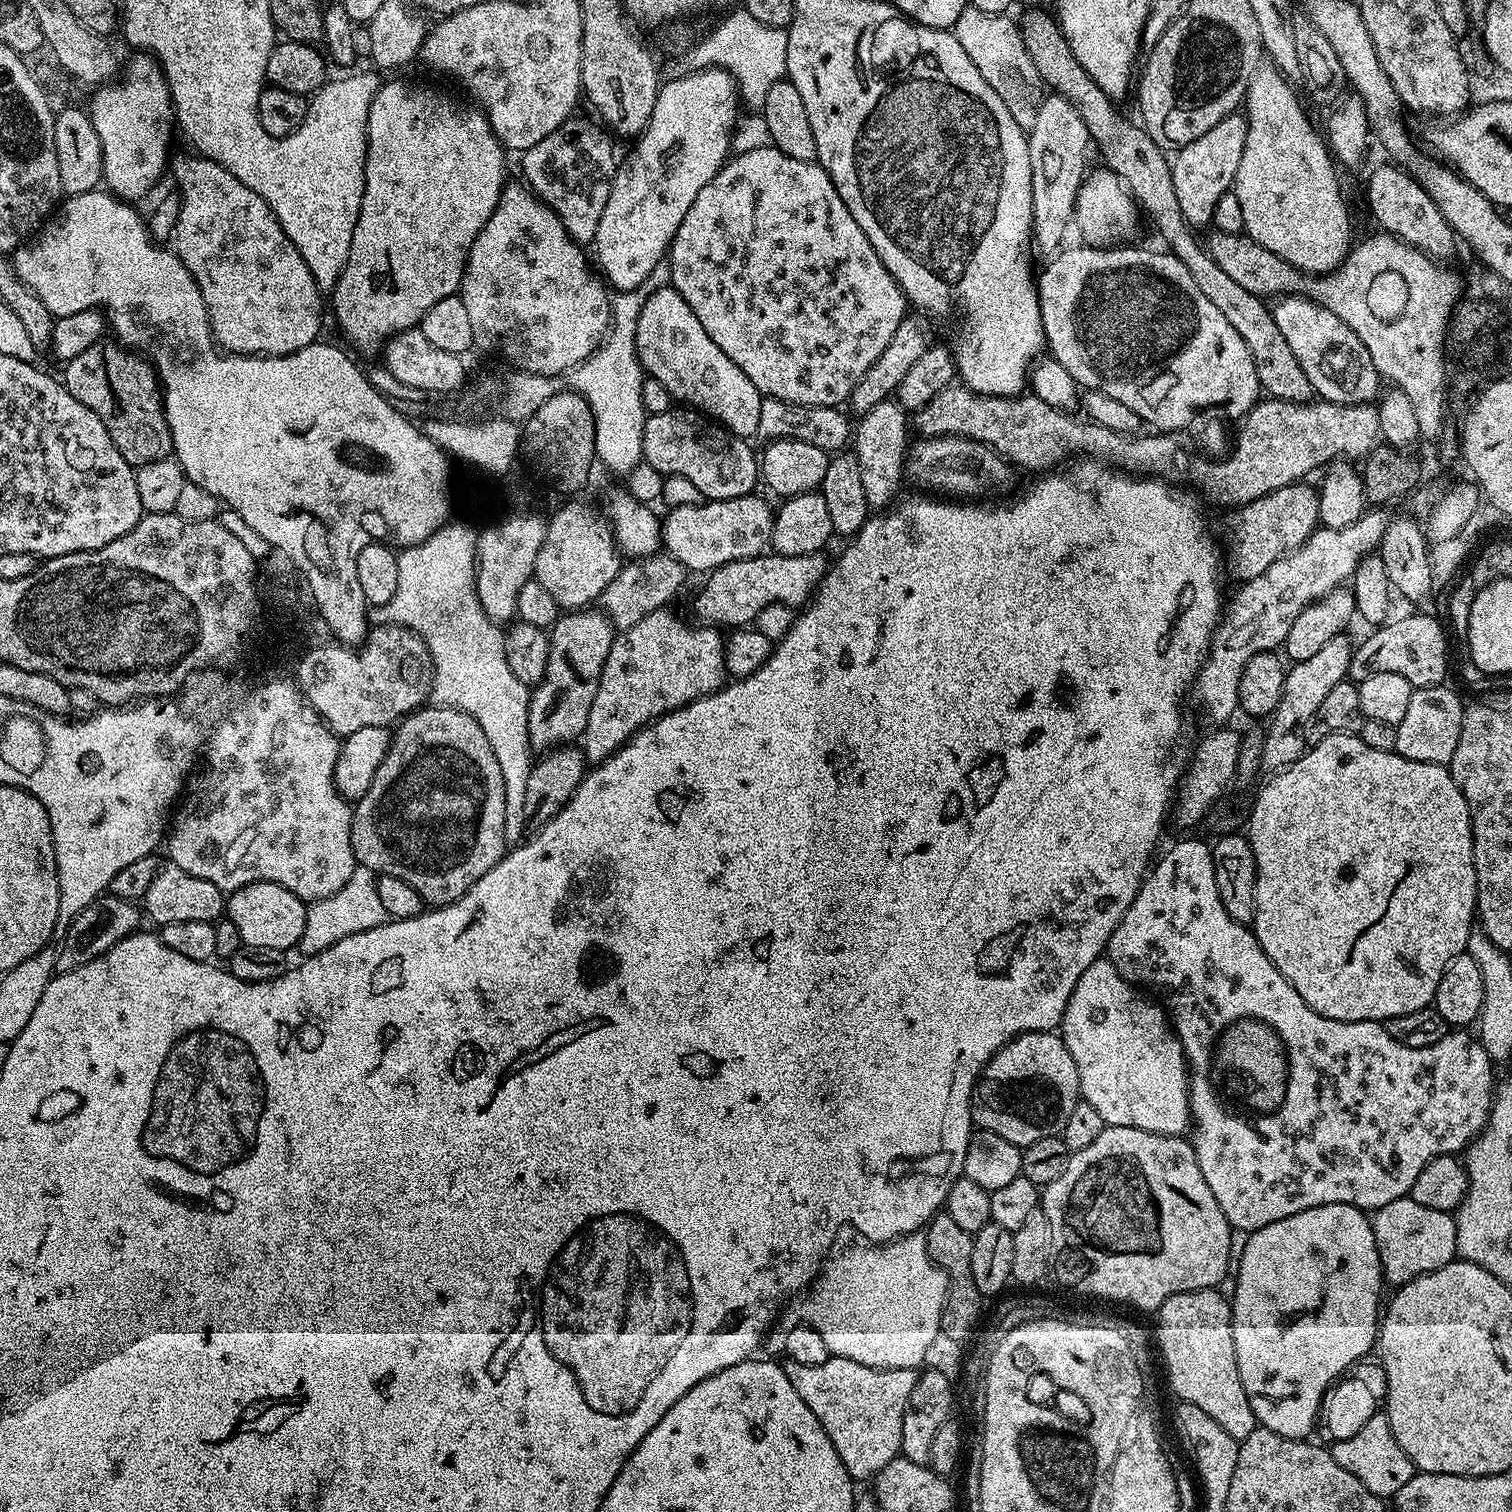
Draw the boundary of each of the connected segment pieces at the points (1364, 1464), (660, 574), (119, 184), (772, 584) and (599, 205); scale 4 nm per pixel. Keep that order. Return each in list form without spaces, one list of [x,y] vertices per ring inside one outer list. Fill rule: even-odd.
[[[1384,1410],[1376,1411],[1364,1423],[1362,1430],[1358,1430],[1358,1434],[1350,1434],[1350,1438],[1335,1441],[1330,1451],[1338,1466],[1350,1470],[1350,1474],[1354,1474],[1354,1478],[1358,1478],[1358,1482],[1370,1490],[1370,1494],[1381,1498],[1392,1498],[1418,1472],[1410,1462],[1406,1450],[1398,1446],[1388,1425],[1388,1413]]]
[[[657,554],[633,559],[625,563],[614,582],[602,590],[598,604],[613,629],[623,630],[642,622],[646,614],[654,614],[654,610],[671,605],[672,599],[680,592],[684,584],[686,569],[683,568],[673,556]]]
[[[136,54],[136,57],[133,58],[132,61],[128,64],[128,69],[124,72],[124,84],[116,84],[117,82],[109,82],[103,86],[97,87],[95,89],[96,92],[92,96],[92,108],[90,107],[90,115],[92,121],[94,122],[94,130],[98,130],[98,142],[102,144],[102,160],[104,166],[104,178],[102,181],[103,187],[107,189],[107,191],[111,192],[114,196],[119,196],[121,200],[125,202],[137,202],[136,200],[140,200],[144,195],[147,194],[148,191],[151,190],[152,187],[155,186],[156,183],[160,180],[160,175],[165,175],[166,169],[170,164],[170,155],[168,156],[168,147],[172,144],[172,128],[174,132],[174,113],[172,111],[172,95],[170,94],[170,90],[168,89],[168,80],[164,76],[164,71],[160,69],[160,63],[156,61],[155,56],[151,54]]]
[[[823,551],[814,554],[798,554],[797,556],[777,556],[775,554],[761,554],[742,558],[734,562],[726,562],[718,566],[713,572],[707,573],[704,589],[696,596],[692,608],[696,611],[695,619],[704,626],[721,626],[740,628],[743,624],[751,625],[771,604],[785,604],[787,608],[800,610],[816,595],[816,589],[824,581],[824,573],[830,567],[829,557],[824,557]]]
[[[579,118],[567,120],[550,134],[550,138],[542,138],[538,146],[530,146],[519,157],[520,168],[524,171],[523,183],[538,200],[558,214],[562,226],[566,226],[573,240],[581,246],[595,241],[598,221],[606,207],[606,198],[610,198],[618,167],[613,137],[599,123],[596,124]]]

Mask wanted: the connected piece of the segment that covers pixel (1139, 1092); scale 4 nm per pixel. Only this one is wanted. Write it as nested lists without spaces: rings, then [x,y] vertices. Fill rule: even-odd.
[[[1107,958],[1095,960],[1082,970],[1082,978],[1078,978],[1074,994],[1066,1002],[1058,1032],[1064,1038],[1066,1050],[1070,1050],[1070,1058],[1074,1058],[1081,1097],[1102,1114],[1105,1125],[1130,1126],[1163,1136],[1184,1136],[1192,1119],[1188,1105],[1188,1060],[1163,1007],[1156,1002],[1151,1004],[1143,994],[1124,980]]]

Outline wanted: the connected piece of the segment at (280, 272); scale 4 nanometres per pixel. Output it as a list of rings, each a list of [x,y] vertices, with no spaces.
[[[199,154],[191,155],[177,160],[175,157],[170,164],[170,176],[172,172],[180,187],[174,251],[202,290],[212,339],[225,353],[237,356],[285,356],[317,343],[321,290],[314,282],[314,274],[310,274],[310,266],[302,262],[302,254],[298,254],[270,206],[218,162],[205,160]]]

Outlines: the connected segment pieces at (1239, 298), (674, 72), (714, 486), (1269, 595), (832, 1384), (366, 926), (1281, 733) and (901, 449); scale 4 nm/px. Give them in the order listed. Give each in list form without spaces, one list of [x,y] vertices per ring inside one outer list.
[[[1028,8],[1021,16],[1018,16],[1021,40],[1026,48],[1026,54],[1030,54],[1030,62],[1034,62],[1034,70],[1038,70],[1041,81],[1047,87],[1049,84],[1052,87],[1049,89],[1055,95],[1066,98],[1075,106],[1078,114],[1086,122],[1089,141],[1095,147],[1097,144],[1101,154],[1104,155],[1103,163],[1124,181],[1130,189],[1131,195],[1138,201],[1139,207],[1143,211],[1145,208],[1153,222],[1156,223],[1156,232],[1164,239],[1163,247],[1171,252],[1174,258],[1178,258],[1178,262],[1182,262],[1182,266],[1186,266],[1186,270],[1190,270],[1190,278],[1194,278],[1198,290],[1202,290],[1202,294],[1206,294],[1206,298],[1210,298],[1210,302],[1214,302],[1214,306],[1218,306],[1218,310],[1222,310],[1222,315],[1228,319],[1230,326],[1234,326],[1234,330],[1238,330],[1242,342],[1246,342],[1246,350],[1250,350],[1250,358],[1254,358],[1254,370],[1260,379],[1261,389],[1274,400],[1288,400],[1292,404],[1309,403],[1314,396],[1310,378],[1306,378],[1302,366],[1298,366],[1298,358],[1294,358],[1294,350],[1290,350],[1290,346],[1286,346],[1286,338],[1282,338],[1282,330],[1278,330],[1269,305],[1261,297],[1250,294],[1250,290],[1238,286],[1238,282],[1234,282],[1234,278],[1230,278],[1226,274],[1226,270],[1222,270],[1222,266],[1218,266],[1218,262],[1214,262],[1214,258],[1210,258],[1207,247],[1201,243],[1196,244],[1195,238],[1192,237],[1193,229],[1186,222],[1186,218],[1182,218],[1182,210],[1178,210],[1178,197],[1174,195],[1172,165],[1165,149],[1156,145],[1154,138],[1150,138],[1150,134],[1143,126],[1136,122],[1131,124],[1112,105],[1115,103],[1090,78],[1090,74],[1086,74],[1082,62],[1078,62],[1078,58],[1074,58],[1074,50],[1070,50],[1070,42],[1064,40],[1055,15],[1048,13],[1047,16],[1046,13],[1047,11],[1039,8]]]
[[[743,6],[737,7],[737,12],[731,12],[727,13],[729,16],[697,48],[692,48],[665,64],[663,61],[662,76],[664,80],[673,80],[691,72],[700,72],[704,68],[722,68],[736,79],[739,99],[743,103],[745,100],[752,107],[749,109],[760,110],[764,107],[770,86],[787,77],[788,34],[785,29],[758,22],[758,18],[754,18]]]
[[[680,406],[675,410],[654,414],[645,419],[642,430],[642,460],[660,472],[663,477],[690,478],[690,482],[694,482],[694,486],[702,490],[705,501],[729,500],[739,496],[751,496],[757,491],[758,456],[755,451],[752,453],[752,448],[748,444],[751,443],[745,437],[734,436],[727,428],[721,428],[715,422],[709,423],[701,413],[687,406]]]
[[[1368,510],[1363,516],[1345,528],[1317,527],[1311,538],[1300,548],[1287,552],[1274,566],[1266,566],[1262,574],[1239,585],[1236,597],[1227,601],[1222,619],[1212,634],[1212,646],[1204,657],[1204,666],[1194,681],[1196,700],[1204,712],[1220,726],[1238,712],[1238,682],[1242,670],[1250,658],[1259,652],[1279,649],[1294,626],[1294,618],[1302,614],[1306,606],[1321,600],[1334,589],[1347,585],[1365,556],[1380,547],[1389,513],[1384,510]]]
[[[833,1355],[826,1362],[818,1362],[818,1366],[802,1366],[802,1362],[785,1359],[782,1367],[798,1398],[822,1422],[826,1438],[838,1450],[838,1458],[842,1458],[842,1466],[846,1466],[853,1481],[871,1481],[882,1466],[901,1455],[902,1418],[920,1377],[917,1369],[871,1368]]]
[[[357,866],[354,874],[350,874],[350,882],[338,890],[330,898],[313,900],[308,904],[306,910],[306,926],[302,930],[302,938],[298,945],[298,952],[301,957],[317,956],[322,950],[334,946],[342,938],[350,934],[358,934],[362,930],[374,930],[374,926],[384,923],[389,919],[386,914],[386,906],[378,894],[377,873],[369,868]]]
[[[1348,634],[1330,638],[1318,654],[1311,658],[1295,661],[1284,673],[1284,697],[1270,717],[1264,734],[1263,767],[1268,770],[1280,770],[1293,764],[1306,751],[1308,723],[1318,714],[1318,705],[1326,699],[1333,686],[1338,686],[1348,675],[1350,658],[1354,651],[1354,640]]]
[[[889,398],[878,402],[874,410],[870,410],[855,421],[854,455],[858,462],[858,472],[862,474],[862,487],[866,489],[869,509],[887,509],[897,499],[896,483],[899,482],[900,476],[902,480],[905,475],[906,457],[910,451],[910,439],[908,440],[910,424],[909,421],[908,424],[904,421],[904,416],[906,416],[905,409],[901,408],[895,399]]]

